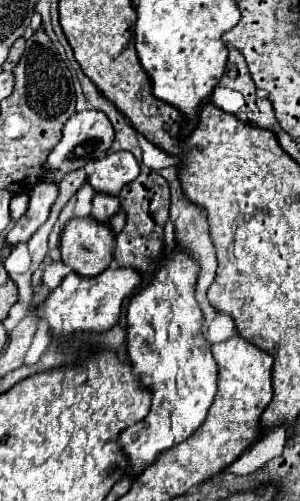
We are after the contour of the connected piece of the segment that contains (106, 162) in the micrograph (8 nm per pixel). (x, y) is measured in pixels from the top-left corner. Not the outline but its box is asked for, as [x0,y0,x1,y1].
[89,150,139,194]

